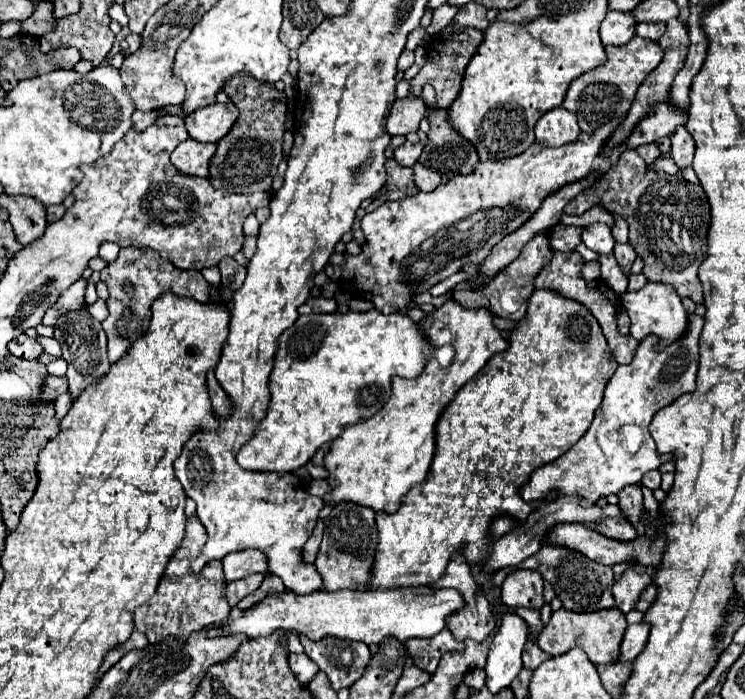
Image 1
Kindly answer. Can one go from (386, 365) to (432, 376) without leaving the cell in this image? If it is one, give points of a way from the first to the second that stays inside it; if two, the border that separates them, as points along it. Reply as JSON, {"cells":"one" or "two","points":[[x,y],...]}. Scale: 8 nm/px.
{"cells":"two","points":[[371,418],[390,399],[392,380],[395,377],[410,380],[417,378],[422,374],[431,357],[434,356]]}

